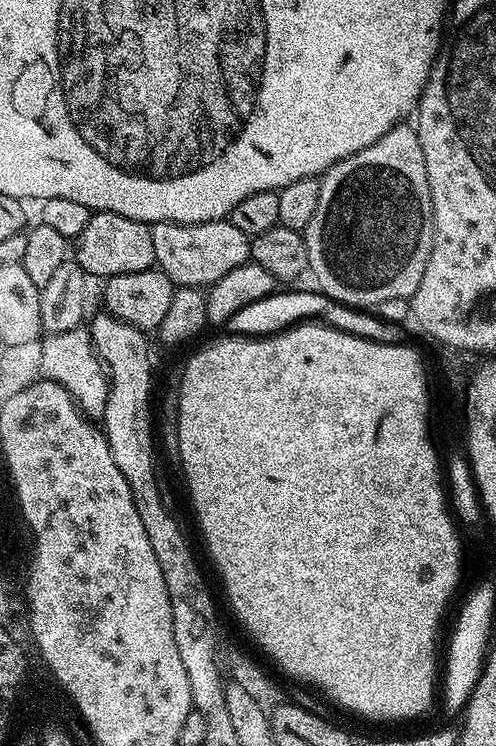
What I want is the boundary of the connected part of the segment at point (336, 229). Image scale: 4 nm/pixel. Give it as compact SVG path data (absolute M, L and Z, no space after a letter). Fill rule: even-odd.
M401 122L395 128L382 134L378 142L342 158L333 164L320 180L318 206L314 210L314 218L310 218L308 227L302 233L308 251L308 266L310 276L316 279L315 287L337 305L353 304L356 308L379 306L390 298L408 300L418 290L418 282L422 282L422 274L426 271L426 262L430 258L432 249L432 199L430 198L430 182L426 174L426 158L422 158L422 142L418 138L415 127L411 123Z

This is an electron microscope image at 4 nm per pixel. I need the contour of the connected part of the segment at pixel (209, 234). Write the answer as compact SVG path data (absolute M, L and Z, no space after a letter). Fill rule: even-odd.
M225 218L201 224L153 224L154 254L161 272L181 288L207 289L222 274L230 274L234 266L242 266L250 260L250 237L242 234L231 219Z

